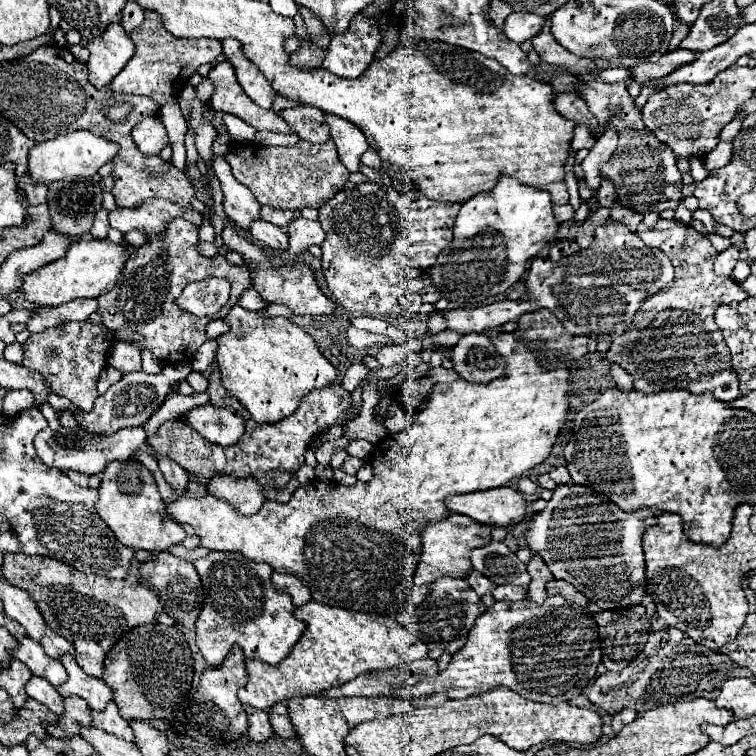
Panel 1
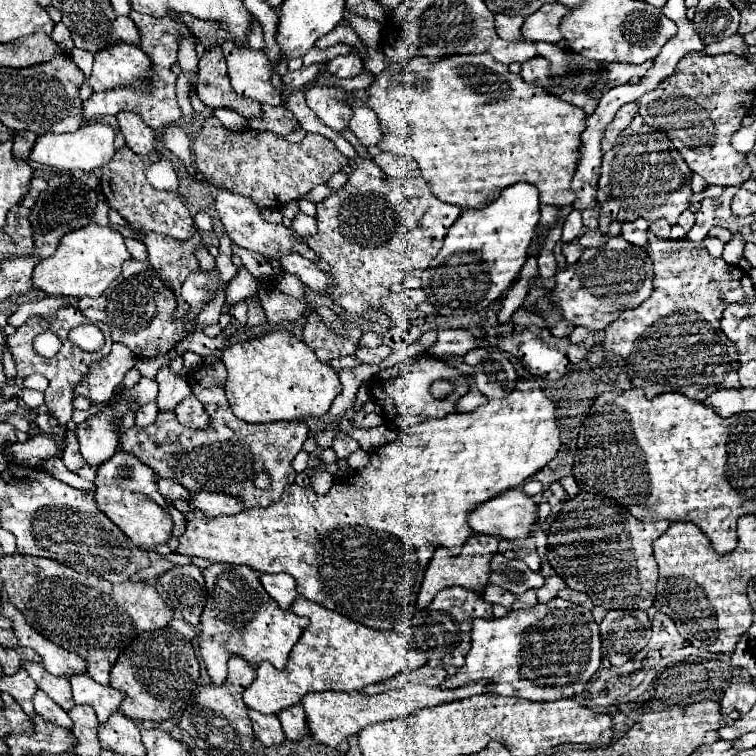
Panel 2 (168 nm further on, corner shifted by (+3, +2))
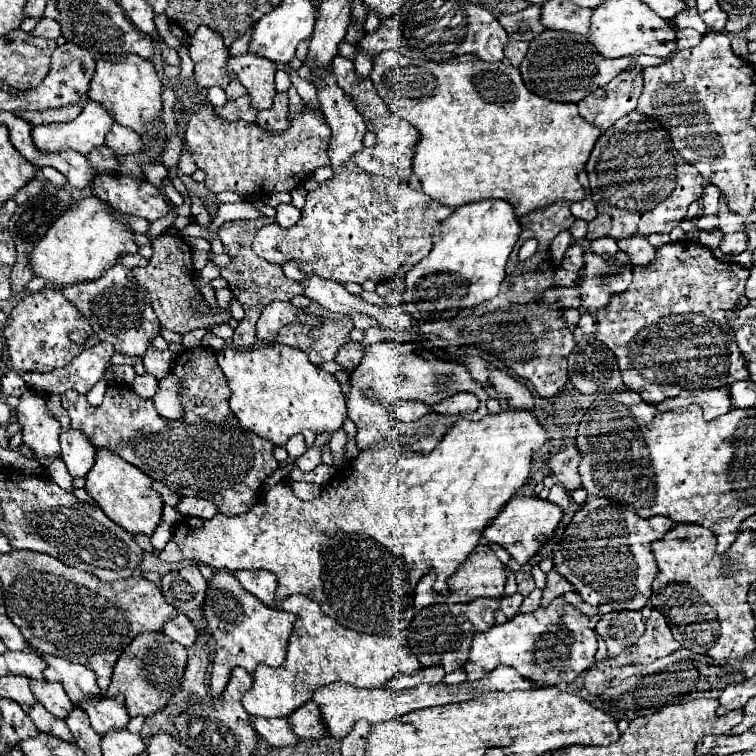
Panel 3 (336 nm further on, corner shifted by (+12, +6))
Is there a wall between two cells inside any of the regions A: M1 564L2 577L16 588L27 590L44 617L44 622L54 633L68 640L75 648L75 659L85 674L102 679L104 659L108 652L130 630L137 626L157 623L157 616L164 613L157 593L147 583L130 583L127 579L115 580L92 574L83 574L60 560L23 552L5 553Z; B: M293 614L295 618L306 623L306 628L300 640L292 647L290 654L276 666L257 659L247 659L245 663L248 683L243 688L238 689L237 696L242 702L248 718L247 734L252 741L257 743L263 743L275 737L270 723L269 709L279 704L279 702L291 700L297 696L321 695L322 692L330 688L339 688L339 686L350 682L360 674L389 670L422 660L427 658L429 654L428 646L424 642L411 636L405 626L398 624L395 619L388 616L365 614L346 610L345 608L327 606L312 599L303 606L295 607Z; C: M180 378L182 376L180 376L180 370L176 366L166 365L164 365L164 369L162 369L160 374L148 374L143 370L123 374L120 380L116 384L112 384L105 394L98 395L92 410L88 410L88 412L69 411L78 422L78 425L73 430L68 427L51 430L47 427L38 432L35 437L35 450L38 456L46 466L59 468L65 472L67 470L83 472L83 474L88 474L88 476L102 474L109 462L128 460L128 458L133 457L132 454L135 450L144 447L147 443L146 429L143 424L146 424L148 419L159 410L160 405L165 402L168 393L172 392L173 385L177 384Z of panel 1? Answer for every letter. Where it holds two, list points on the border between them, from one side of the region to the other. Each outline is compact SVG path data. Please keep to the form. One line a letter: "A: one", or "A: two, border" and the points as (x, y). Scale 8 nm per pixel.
A: one
B: two, border (243, 705), (249, 704), (268, 711)
C: two, border (142, 425), (122, 427), (111, 434), (103, 435), (93, 435), (79, 425), (77, 426)

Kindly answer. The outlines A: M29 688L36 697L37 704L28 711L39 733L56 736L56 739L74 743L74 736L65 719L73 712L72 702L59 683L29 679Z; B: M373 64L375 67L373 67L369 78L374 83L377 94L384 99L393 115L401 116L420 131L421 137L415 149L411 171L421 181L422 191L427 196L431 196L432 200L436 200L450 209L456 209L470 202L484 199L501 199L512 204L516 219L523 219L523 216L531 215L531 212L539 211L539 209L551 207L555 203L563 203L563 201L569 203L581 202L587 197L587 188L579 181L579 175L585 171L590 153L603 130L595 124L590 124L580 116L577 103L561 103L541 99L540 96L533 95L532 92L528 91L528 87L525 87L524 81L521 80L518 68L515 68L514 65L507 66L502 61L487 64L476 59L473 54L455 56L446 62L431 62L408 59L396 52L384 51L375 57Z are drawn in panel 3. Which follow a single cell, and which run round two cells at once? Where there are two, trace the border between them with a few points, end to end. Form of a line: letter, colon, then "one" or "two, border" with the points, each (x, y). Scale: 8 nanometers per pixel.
A: two, border (37, 703), (43, 705), (57, 718), (64, 719)
B: one

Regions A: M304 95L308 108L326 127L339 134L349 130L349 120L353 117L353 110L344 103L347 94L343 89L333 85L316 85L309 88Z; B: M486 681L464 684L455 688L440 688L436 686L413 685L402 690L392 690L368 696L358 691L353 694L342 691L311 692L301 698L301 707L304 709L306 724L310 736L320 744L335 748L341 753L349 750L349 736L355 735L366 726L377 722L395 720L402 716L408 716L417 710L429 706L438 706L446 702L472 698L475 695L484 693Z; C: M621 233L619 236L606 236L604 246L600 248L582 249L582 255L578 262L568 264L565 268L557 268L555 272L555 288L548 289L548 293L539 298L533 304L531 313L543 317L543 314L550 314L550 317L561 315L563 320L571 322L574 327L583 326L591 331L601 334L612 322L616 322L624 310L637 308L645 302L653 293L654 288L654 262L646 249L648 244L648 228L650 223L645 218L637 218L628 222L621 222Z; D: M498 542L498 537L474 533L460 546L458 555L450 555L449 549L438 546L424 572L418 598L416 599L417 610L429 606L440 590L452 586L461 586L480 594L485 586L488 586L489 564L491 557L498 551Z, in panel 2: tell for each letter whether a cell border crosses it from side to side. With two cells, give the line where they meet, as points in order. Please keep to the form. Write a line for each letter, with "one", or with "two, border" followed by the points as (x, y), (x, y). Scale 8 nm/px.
A: one
B: one
C: two, border (620, 234), (626, 241), (645, 247)
D: one

